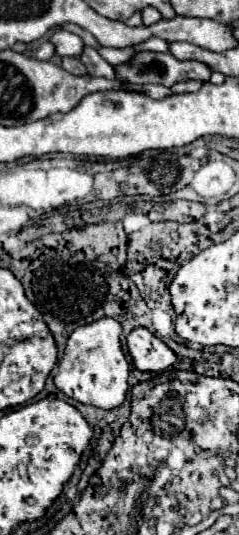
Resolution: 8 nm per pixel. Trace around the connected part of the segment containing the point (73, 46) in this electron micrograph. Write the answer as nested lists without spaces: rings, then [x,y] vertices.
[[[57,30],[51,36],[51,42],[57,48],[59,56],[71,56],[71,58],[79,58],[83,54],[83,40],[77,34],[71,34],[67,30]]]

